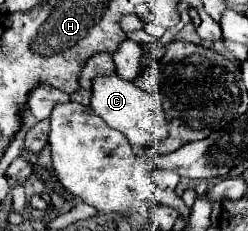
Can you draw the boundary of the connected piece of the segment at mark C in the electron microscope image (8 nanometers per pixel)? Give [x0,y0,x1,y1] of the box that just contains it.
[90,74,168,148]

